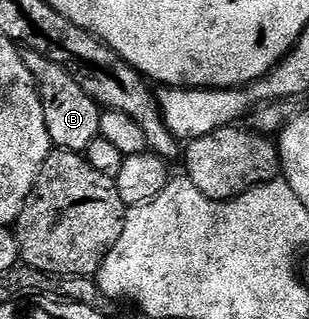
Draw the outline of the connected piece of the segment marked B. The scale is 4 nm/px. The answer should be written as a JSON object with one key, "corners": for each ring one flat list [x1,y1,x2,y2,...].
{"corners":[[26,48,22,50,22,59,24,64,28,64,28,72,32,72,34,83,38,86,44,108,44,124,48,128,51,143,59,150,86,151,100,137,102,110,98,103,69,70,48,56]]}

